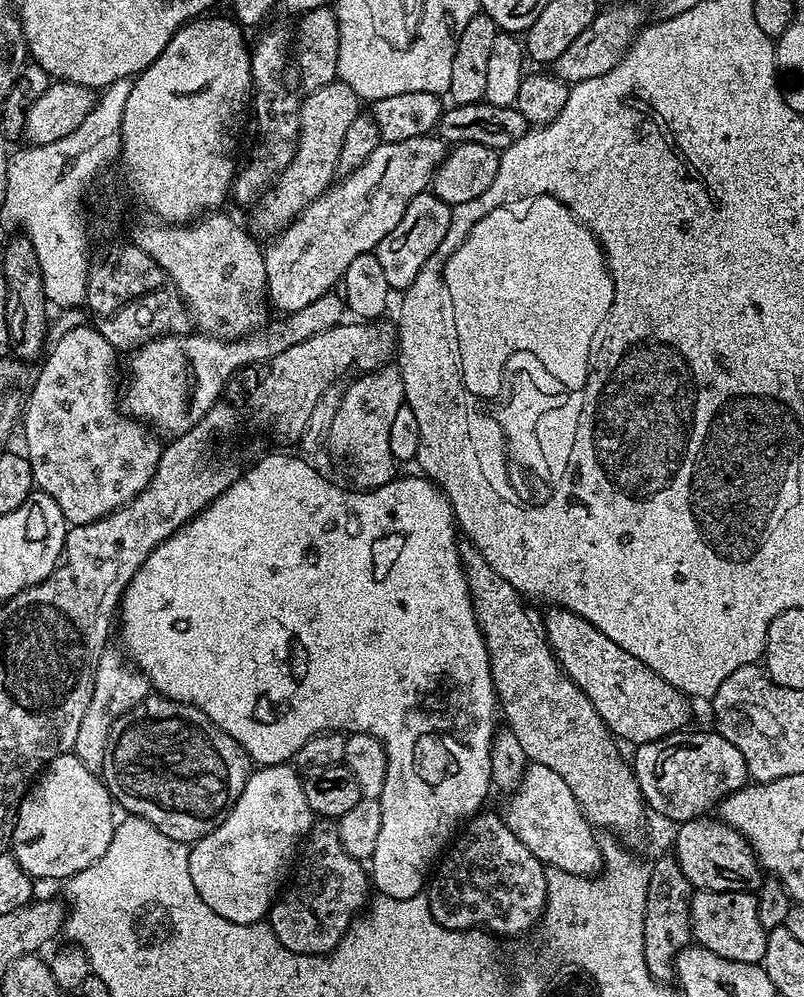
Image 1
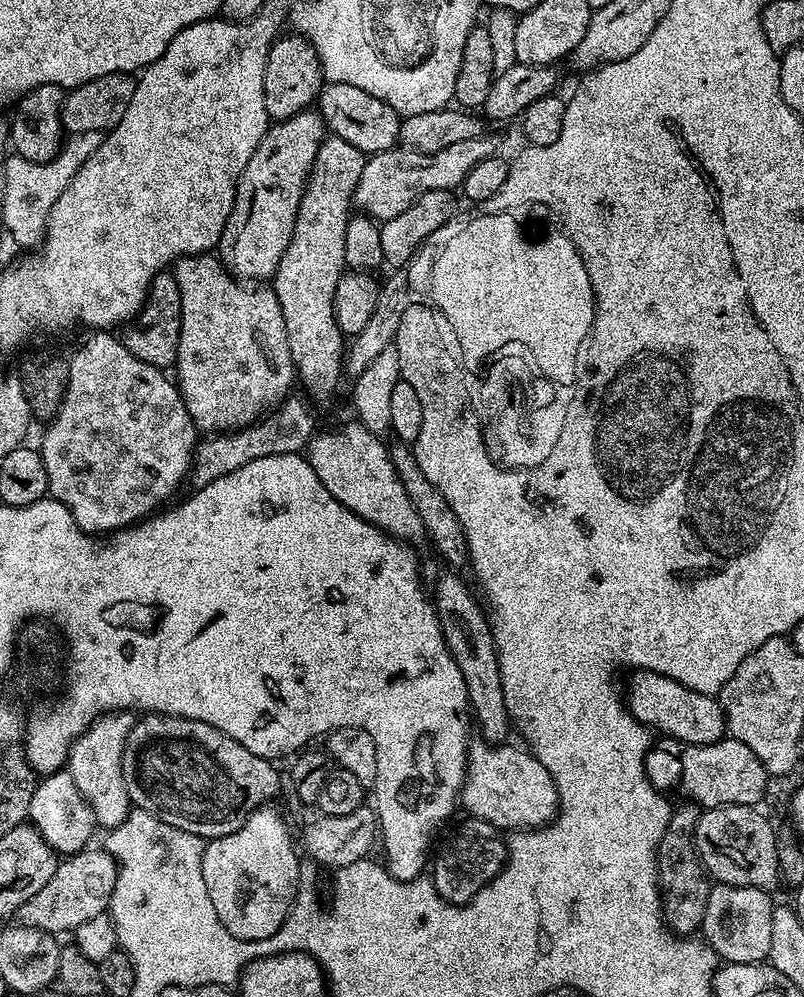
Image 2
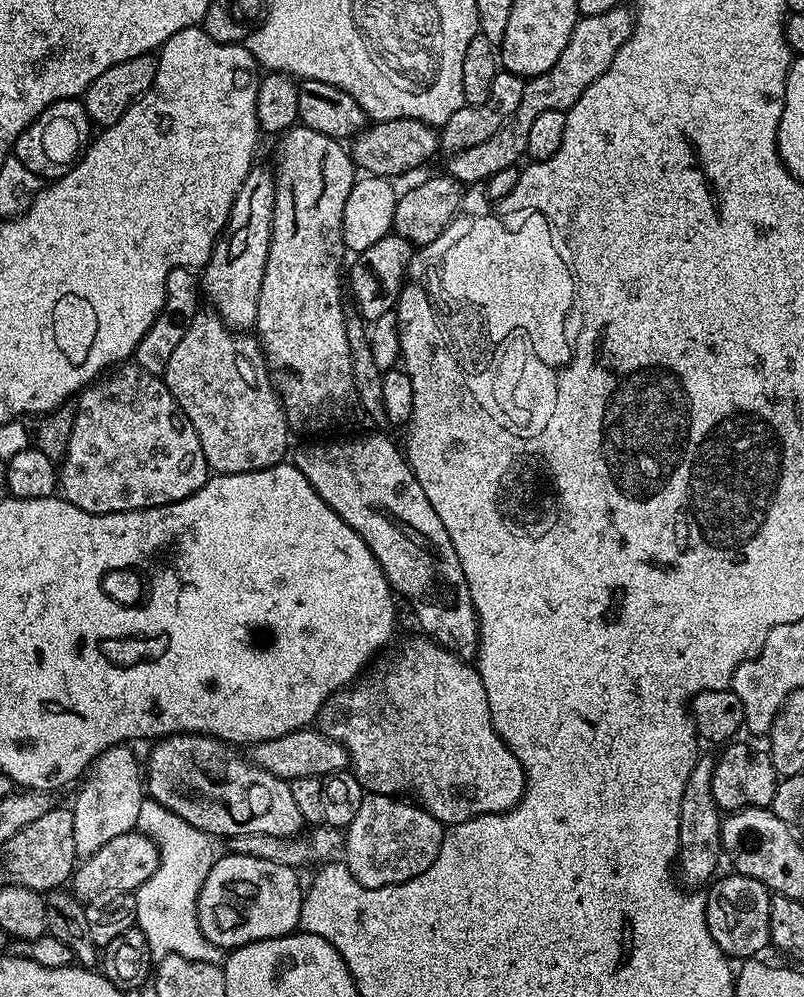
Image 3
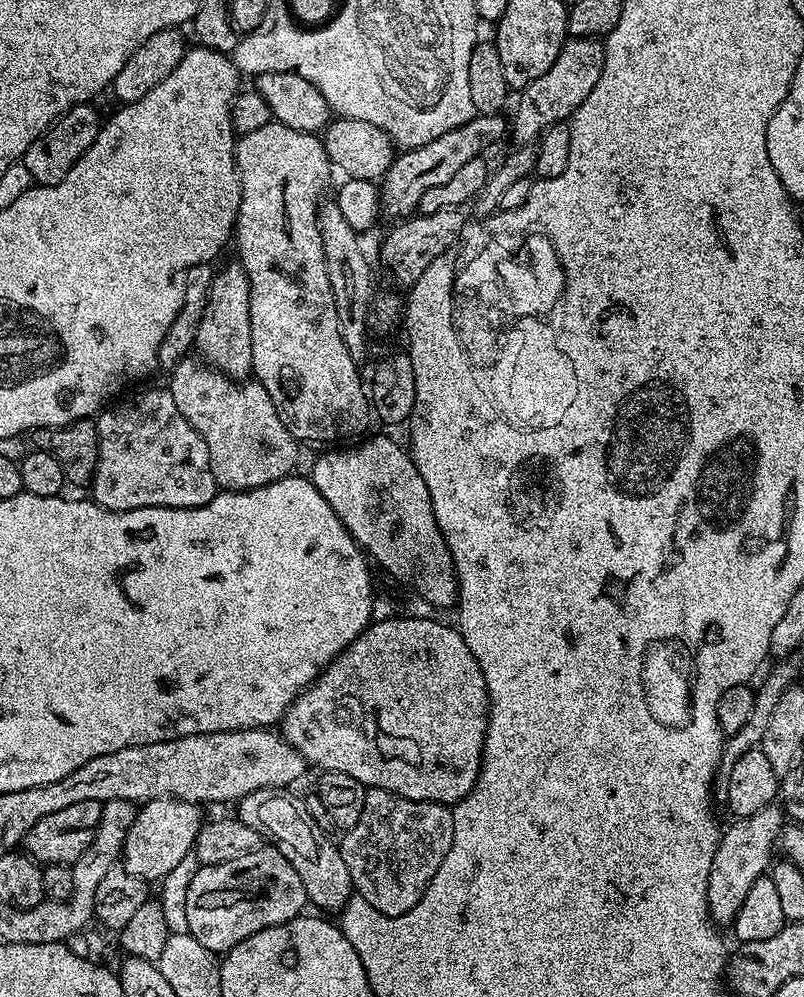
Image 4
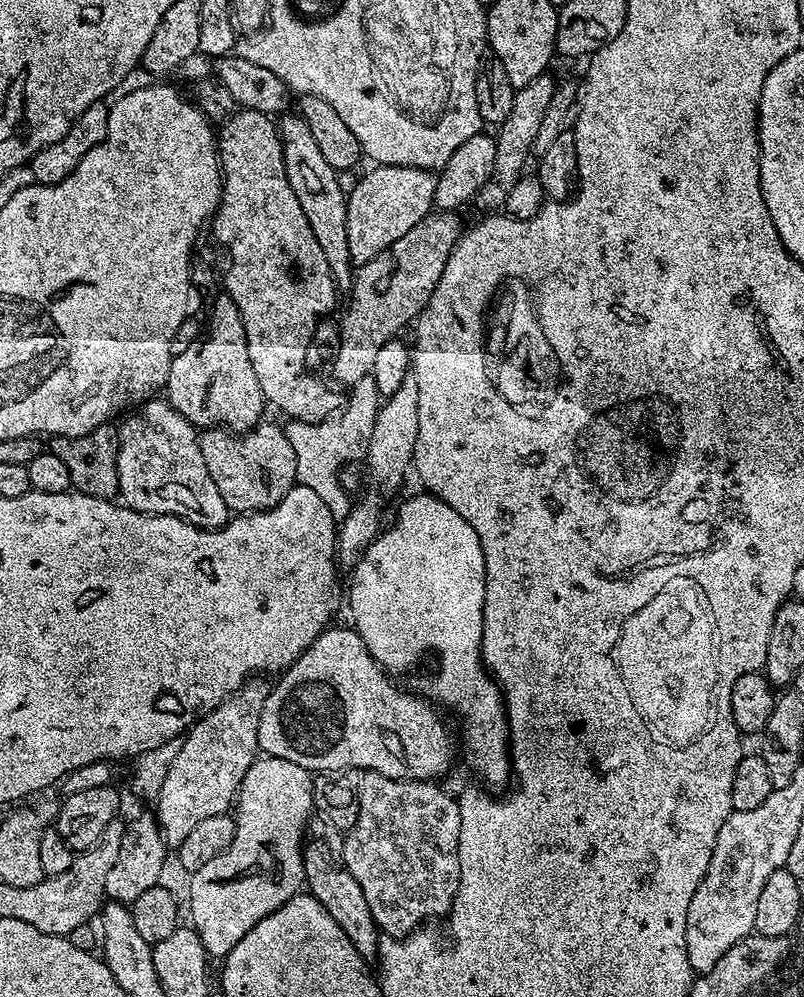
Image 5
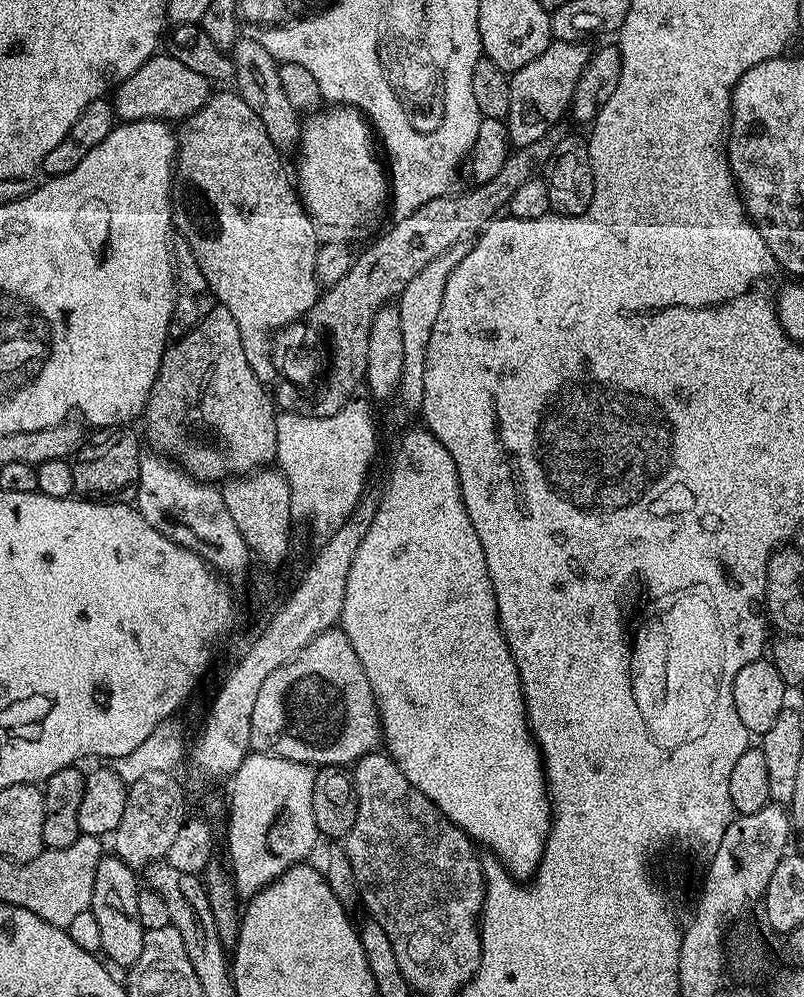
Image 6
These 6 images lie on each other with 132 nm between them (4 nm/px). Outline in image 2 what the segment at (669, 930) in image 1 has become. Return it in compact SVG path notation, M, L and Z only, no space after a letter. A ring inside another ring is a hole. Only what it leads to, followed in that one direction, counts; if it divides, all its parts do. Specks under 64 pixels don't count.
M684 802L681 808L673 807L666 834L662 834L662 842L656 851L656 881L660 883L664 923L675 935L685 938L701 931L706 902L712 889L710 877L696 853L696 823L700 813L701 809L691 802Z

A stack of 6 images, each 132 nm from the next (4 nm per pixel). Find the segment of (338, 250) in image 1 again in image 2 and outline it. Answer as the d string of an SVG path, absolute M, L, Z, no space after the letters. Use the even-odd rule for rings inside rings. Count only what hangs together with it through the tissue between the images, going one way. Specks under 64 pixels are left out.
M491 134L457 142L455 146L446 146L446 150L438 150L429 156L403 146L385 152L373 152L365 159L362 178L358 178L355 203L363 215L376 222L398 218L402 210L409 208L419 196L430 190L459 189L466 174L470 174L478 162L497 155L497 152L496 140Z

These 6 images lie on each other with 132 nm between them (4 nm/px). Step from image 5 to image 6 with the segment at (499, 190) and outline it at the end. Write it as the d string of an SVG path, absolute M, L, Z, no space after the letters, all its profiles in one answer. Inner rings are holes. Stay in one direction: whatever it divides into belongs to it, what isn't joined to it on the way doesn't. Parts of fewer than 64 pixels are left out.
M553 40L549 48L542 50L542 54L534 58L534 62L526 62L522 70L509 75L510 110L506 123L508 142L513 149L530 146L530 142L538 142L538 138L557 127L563 116L565 118L579 75L590 57L589 50L584 47L580 42Z

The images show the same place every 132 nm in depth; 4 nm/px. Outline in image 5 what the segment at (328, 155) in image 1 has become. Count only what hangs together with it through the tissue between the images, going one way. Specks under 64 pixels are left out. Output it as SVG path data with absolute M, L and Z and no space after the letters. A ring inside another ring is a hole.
M226 294L217 295L212 301L212 317L208 322L206 320L200 336L194 338L194 342L182 354L172 357L170 374L163 391L168 392L167 403L174 406L174 410L178 410L178 414L182 414L182 418L186 418L198 430L222 428L233 434L243 434L265 419L266 401L262 386L258 386L254 366L250 366L250 350L246 350L246 330L242 326L242 314L238 314L238 306L234 306Z

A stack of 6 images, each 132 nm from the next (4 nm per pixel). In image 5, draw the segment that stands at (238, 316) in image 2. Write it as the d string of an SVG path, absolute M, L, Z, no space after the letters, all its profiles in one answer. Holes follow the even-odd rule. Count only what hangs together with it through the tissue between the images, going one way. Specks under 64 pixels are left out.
M261 422L243 434L233 434L222 428L205 428L199 433L202 458L206 458L206 470L210 470L210 478L214 478L214 486L218 486L218 494L222 494L222 502L226 502L229 513L264 512L267 508L278 506L278 502L282 502L282 498L286 498L288 491L297 483L294 446L290 446L290 438L286 438L279 423L268 423Z

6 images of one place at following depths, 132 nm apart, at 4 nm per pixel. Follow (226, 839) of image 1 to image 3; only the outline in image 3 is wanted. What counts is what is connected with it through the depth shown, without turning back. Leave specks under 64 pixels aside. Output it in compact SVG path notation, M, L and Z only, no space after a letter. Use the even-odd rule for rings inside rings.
M235 854L227 857L228 864L213 863L208 872L202 890L196 896L196 917L202 934L210 943L221 950L241 948L250 942L258 942L266 938L286 936L289 932L297 931L300 922L300 911L304 901L304 892L297 869L282 866L278 862L270 862L266 858L253 856L238 856Z

